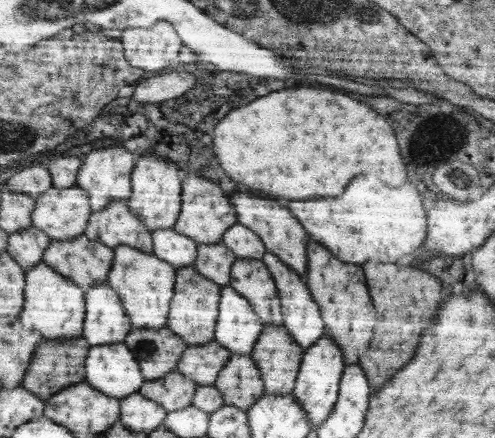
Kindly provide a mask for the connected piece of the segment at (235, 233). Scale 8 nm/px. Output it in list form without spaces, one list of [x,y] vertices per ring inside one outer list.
[[[240,223],[230,226],[221,242],[232,250],[237,259],[262,260],[267,252],[262,239],[252,229]]]

